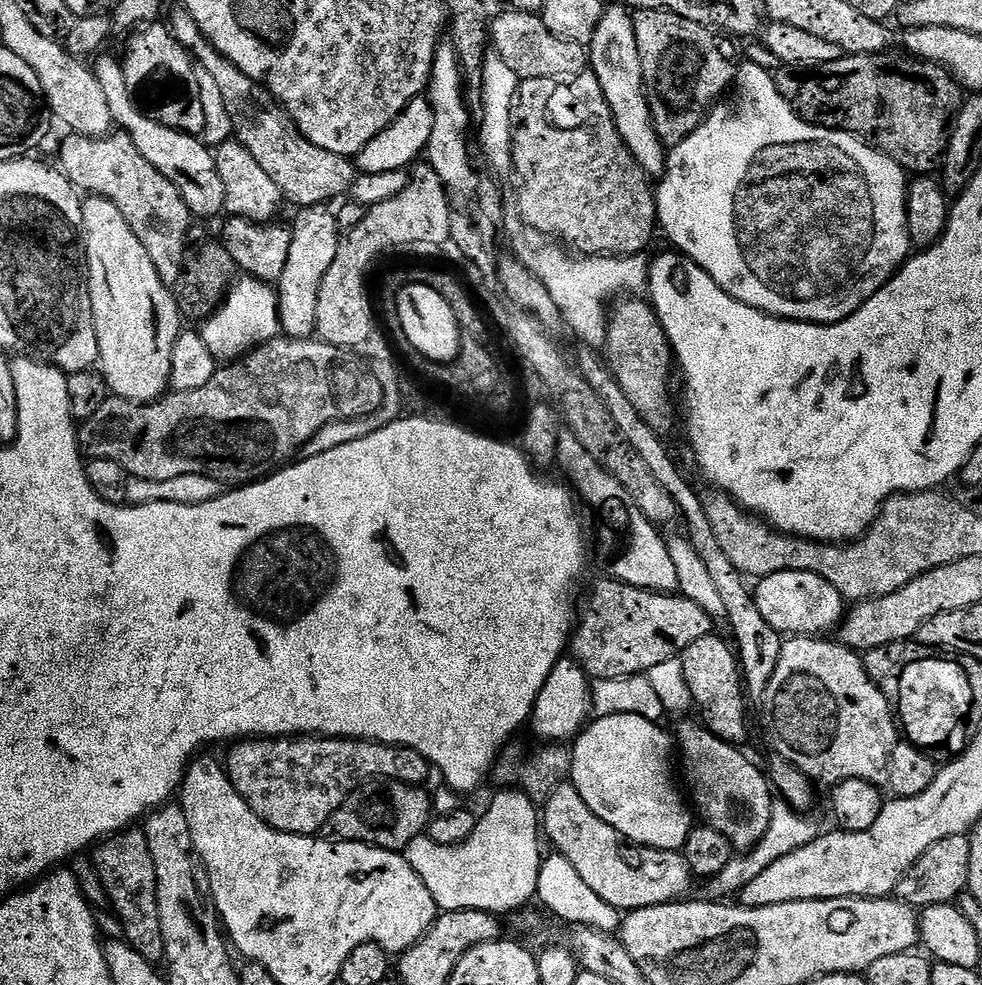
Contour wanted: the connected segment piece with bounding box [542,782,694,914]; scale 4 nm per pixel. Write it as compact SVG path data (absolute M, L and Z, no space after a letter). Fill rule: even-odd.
M570 782L560 784L558 790L554 790L554 794L550 794L550 798L543 801L542 832L547 843L549 840L556 847L553 849L568 860L574 870L578 870L578 878L582 878L582 882L586 882L586 886L594 890L597 900L606 902L612 908L619 908L621 913L627 914L639 908L670 904L691 893L688 891L692 888L694 877L680 852L647 848L625 840L618 834L618 830L614 830L614 826L602 822L602 818L598 818L598 814L594 814L594 810L586 806L582 794L578 794L578 790Z

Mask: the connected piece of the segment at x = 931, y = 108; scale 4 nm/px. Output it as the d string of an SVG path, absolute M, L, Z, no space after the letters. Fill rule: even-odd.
M844 54L834 63L815 70L784 66L774 79L781 94L794 105L796 115L811 124L851 132L886 153L909 173L939 173L953 124L965 104L965 89L947 68L907 55L892 55Z

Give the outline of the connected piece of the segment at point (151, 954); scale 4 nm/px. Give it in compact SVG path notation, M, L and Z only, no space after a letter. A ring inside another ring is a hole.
M125 830L109 836L107 840L99 841L95 845L96 872L100 875L100 884L124 927L123 939L132 945L142 958L153 962L164 960L164 939L162 938L162 918L158 918L158 890L156 889L156 875L154 874L154 858L150 858L150 846L146 842L143 831Z

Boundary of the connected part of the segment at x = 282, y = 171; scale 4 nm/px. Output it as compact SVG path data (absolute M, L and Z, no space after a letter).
M183 6L173 7L172 24L170 23L170 31L172 37L178 41L188 52L192 53L199 67L209 71L214 77L214 82L218 82L218 90L222 90L222 99L226 101L226 111L230 114L230 122L232 123L232 131L235 139L242 142L242 146L246 146L246 150L250 150L250 154L254 154L254 159L262 166L262 170L266 170L266 174L270 174L270 178L274 178L274 183L278 185L278 190L284 195L285 201L290 205L294 204L297 209L314 206L315 204L325 204L339 201L340 195L351 193L352 183L356 181L358 169L351 159L347 156L339 156L338 154L330 154L330 150L322 150L322 146L314 146L300 132L300 128L292 120L292 115L284 108L284 105L264 87L263 84L257 84L249 76L244 74L242 70L238 70L238 66L234 66L234 62L230 62L220 51L208 41L202 30L198 26L198 22L189 14L187 8Z

